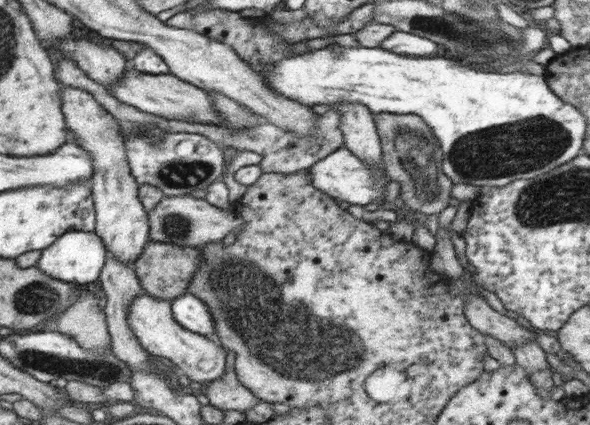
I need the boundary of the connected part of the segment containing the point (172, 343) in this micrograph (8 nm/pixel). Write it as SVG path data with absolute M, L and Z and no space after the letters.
M147 293L131 304L130 324L142 346L153 355L170 359L192 380L193 386L209 384L225 373L227 352L212 337L196 334L174 318L173 301L162 300Z

